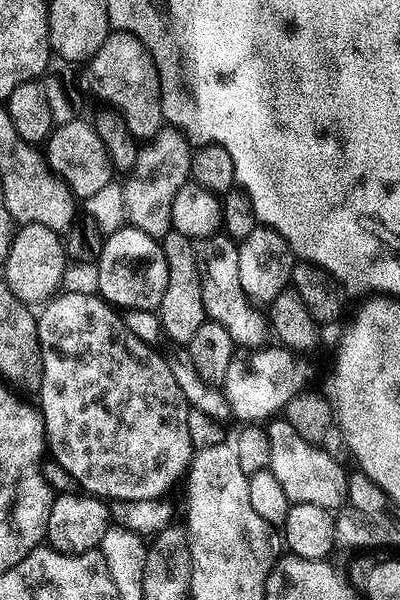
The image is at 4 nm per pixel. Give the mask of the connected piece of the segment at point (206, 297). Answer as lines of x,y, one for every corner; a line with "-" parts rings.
222,231
194,241
197,258
197,290
201,290
201,306
206,319
215,320
229,330
229,336
240,349
261,348
268,343
269,320
252,304
241,288
238,266
239,245

